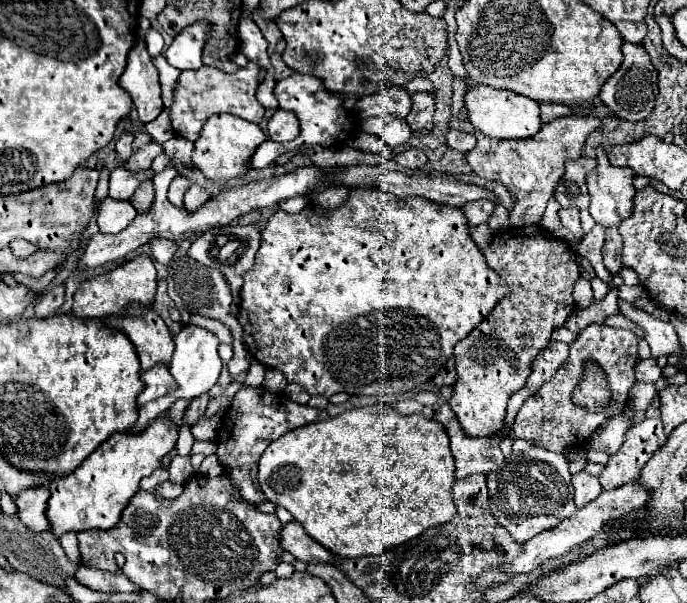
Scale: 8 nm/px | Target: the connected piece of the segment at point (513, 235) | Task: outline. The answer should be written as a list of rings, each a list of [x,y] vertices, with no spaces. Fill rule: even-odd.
[[[540,225],[516,227],[504,233],[496,233],[492,243],[482,251],[488,267],[492,267],[510,287],[510,293],[488,313],[488,319],[480,323],[466,339],[462,339],[454,347],[456,371],[458,379],[454,383],[454,395],[450,399],[450,407],[456,413],[462,429],[470,437],[490,437],[502,427],[502,419],[506,415],[506,403],[510,395],[524,387],[530,375],[532,359],[550,343],[550,333],[556,327],[562,327],[564,321],[572,315],[576,303],[572,299],[572,289],[576,279],[580,277],[580,269],[576,263],[574,249],[542,229]]]

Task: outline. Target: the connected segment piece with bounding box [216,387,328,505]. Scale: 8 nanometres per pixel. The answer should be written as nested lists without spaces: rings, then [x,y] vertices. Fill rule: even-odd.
[[[242,387],[236,393],[230,409],[224,415],[224,427],[218,437],[216,455],[224,463],[226,475],[240,489],[240,495],[244,499],[248,499],[252,505],[260,505],[266,501],[266,497],[258,485],[258,459],[262,457],[262,451],[272,441],[282,437],[284,433],[288,433],[296,427],[308,425],[308,423],[324,421],[324,419],[328,419],[328,413],[324,409],[312,409],[308,405],[298,405],[298,403],[292,403],[286,395],[274,395],[264,389]]]

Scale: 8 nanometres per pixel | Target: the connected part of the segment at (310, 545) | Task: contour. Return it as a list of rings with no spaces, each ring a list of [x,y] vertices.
[[[296,521],[284,525],[280,543],[282,543],[284,551],[292,553],[298,561],[306,561],[306,563],[334,563],[334,561],[338,561],[336,555],[332,555],[328,549],[324,549],[318,541],[312,541],[312,537]]]

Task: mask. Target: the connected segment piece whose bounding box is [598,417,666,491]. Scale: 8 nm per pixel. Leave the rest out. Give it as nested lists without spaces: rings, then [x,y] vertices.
[[[646,417],[644,421],[628,429],[622,447],[608,459],[604,471],[598,475],[604,491],[634,483],[640,477],[642,467],[648,463],[654,451],[658,451],[666,443],[666,435],[662,429],[664,427],[660,417]]]

